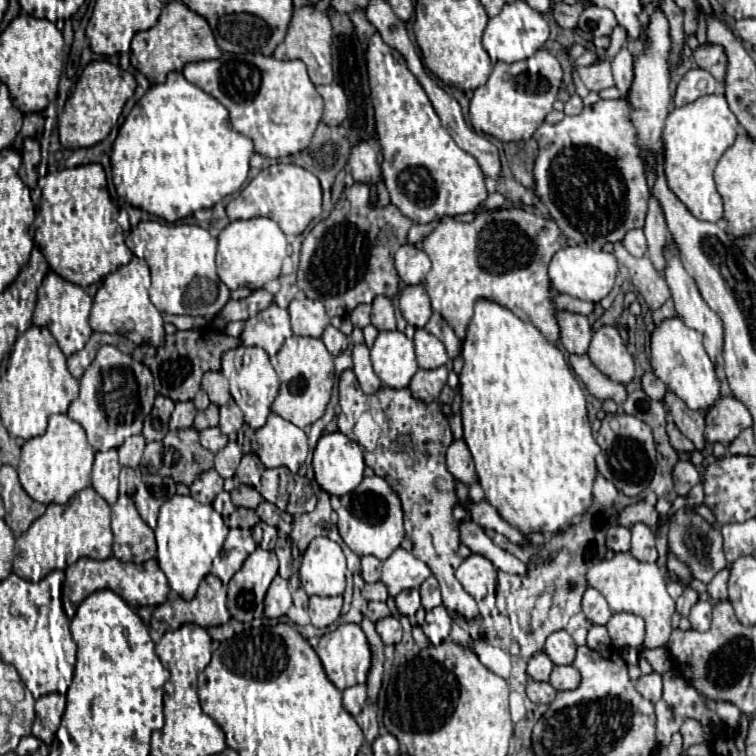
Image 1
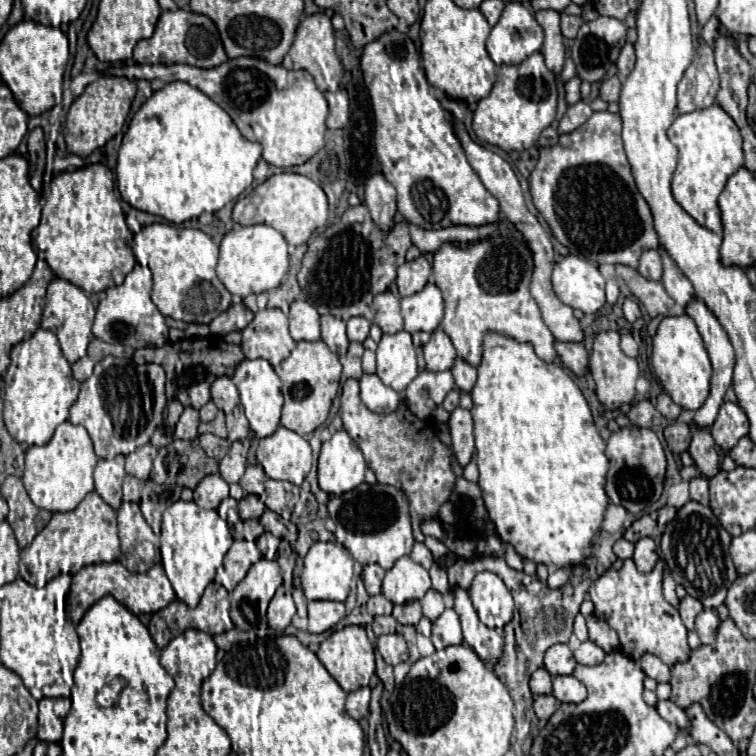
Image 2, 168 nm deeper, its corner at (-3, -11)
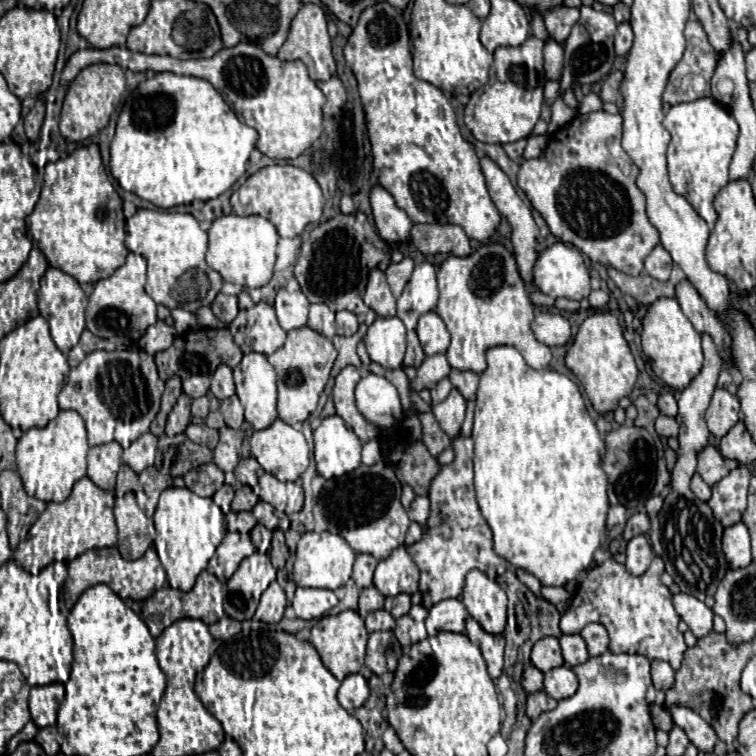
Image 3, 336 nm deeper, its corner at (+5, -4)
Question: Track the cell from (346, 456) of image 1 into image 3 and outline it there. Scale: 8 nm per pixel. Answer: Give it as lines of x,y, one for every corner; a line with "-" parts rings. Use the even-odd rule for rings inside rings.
338,415
326,417
314,431
316,471
324,479
342,477
360,465
362,443

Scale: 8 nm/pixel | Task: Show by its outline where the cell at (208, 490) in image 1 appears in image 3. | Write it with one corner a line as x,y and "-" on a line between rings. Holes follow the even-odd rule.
206,463
198,469
188,471
184,475
184,481
192,493
200,497
212,497
224,485
224,473
214,463

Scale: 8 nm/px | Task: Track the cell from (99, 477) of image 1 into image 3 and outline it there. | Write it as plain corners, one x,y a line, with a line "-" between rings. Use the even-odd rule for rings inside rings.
112,441
106,445
90,447
88,451
88,477
104,491
114,491
116,473
122,465
122,447

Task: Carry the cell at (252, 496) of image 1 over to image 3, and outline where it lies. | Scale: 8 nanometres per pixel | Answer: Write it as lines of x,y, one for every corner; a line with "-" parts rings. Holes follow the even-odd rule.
238,485
236,487
236,495
234,495
234,501
232,501
232,511
252,511
256,503
258,503
258,497
248,485

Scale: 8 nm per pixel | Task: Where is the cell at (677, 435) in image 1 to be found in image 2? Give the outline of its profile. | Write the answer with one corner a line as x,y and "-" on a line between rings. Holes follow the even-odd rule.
672,422
666,430
664,430
664,438
666,438
666,444
672,452
676,454
682,454
690,448
690,426
686,422

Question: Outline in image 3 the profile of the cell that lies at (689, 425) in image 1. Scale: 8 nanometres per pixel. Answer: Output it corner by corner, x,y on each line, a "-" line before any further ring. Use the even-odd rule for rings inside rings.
706,445
700,453
698,453
698,469
700,477
708,483
714,485
718,483
724,475
728,475
728,469
724,467
724,457
718,453
716,447

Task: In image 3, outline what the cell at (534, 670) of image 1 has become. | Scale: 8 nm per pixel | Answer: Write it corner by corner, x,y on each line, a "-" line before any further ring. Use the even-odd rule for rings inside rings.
534,665
526,667
524,669
524,677
522,677
522,687
526,693
534,693
534,691
540,691
542,689
542,671
536,669

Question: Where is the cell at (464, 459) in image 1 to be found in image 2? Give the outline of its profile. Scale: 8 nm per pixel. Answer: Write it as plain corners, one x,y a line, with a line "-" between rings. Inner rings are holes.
456,408
448,420
450,434
452,434
452,452
456,454
460,466
466,466
474,454
474,426
470,410

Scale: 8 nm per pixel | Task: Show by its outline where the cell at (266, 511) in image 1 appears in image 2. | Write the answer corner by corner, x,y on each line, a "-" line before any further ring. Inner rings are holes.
266,510
260,518
260,524
264,527
265,531
272,532
274,536
279,537
281,540
285,540
286,532
288,531
286,525
291,523
284,520
281,516
274,514
272,510

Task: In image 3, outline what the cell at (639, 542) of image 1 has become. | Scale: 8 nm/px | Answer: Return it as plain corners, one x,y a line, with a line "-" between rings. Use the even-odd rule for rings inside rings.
636,535
628,541
626,567
632,575
642,575
648,569
652,557
654,557
654,551
652,551
652,547
644,535

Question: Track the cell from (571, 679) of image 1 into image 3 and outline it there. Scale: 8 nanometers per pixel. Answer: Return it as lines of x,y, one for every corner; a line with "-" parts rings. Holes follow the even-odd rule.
562,665
562,667
550,669
548,673
544,673
544,691
556,701
572,697
576,689
578,689
578,679
570,667

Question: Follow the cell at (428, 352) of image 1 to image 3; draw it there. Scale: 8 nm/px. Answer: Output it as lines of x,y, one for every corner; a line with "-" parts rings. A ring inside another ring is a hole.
430,311
430,313
420,317
416,333
420,337
424,355
446,353
446,349
450,345
450,333
448,333
444,321
434,311

